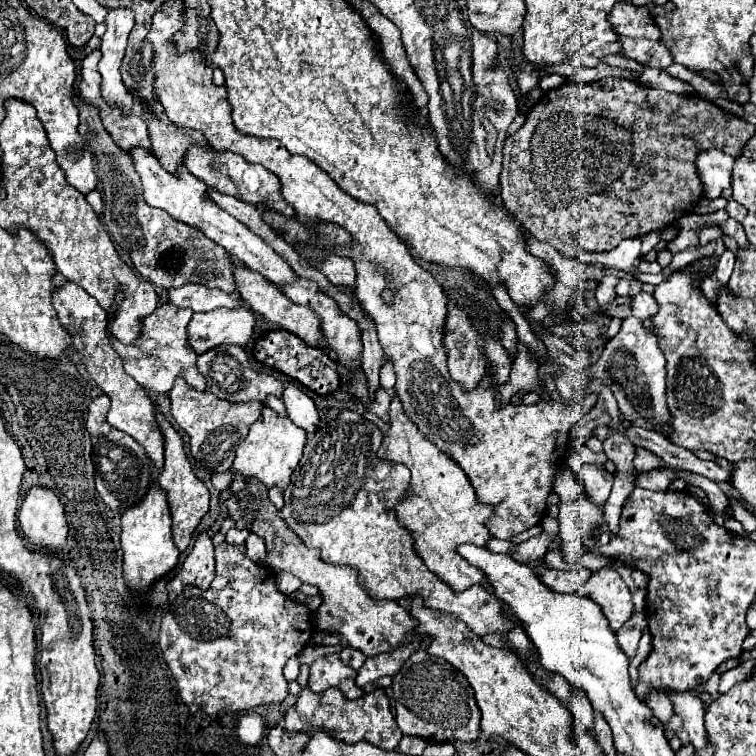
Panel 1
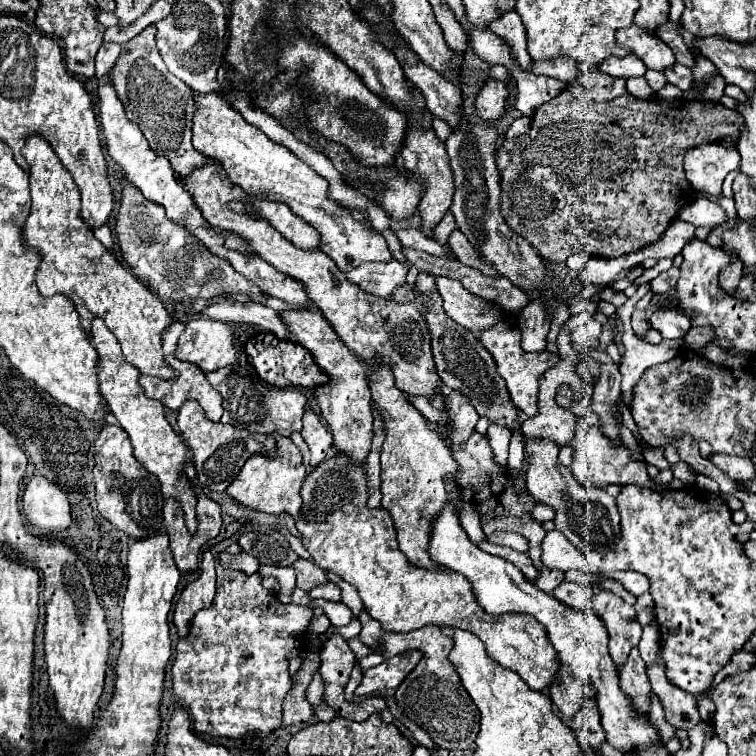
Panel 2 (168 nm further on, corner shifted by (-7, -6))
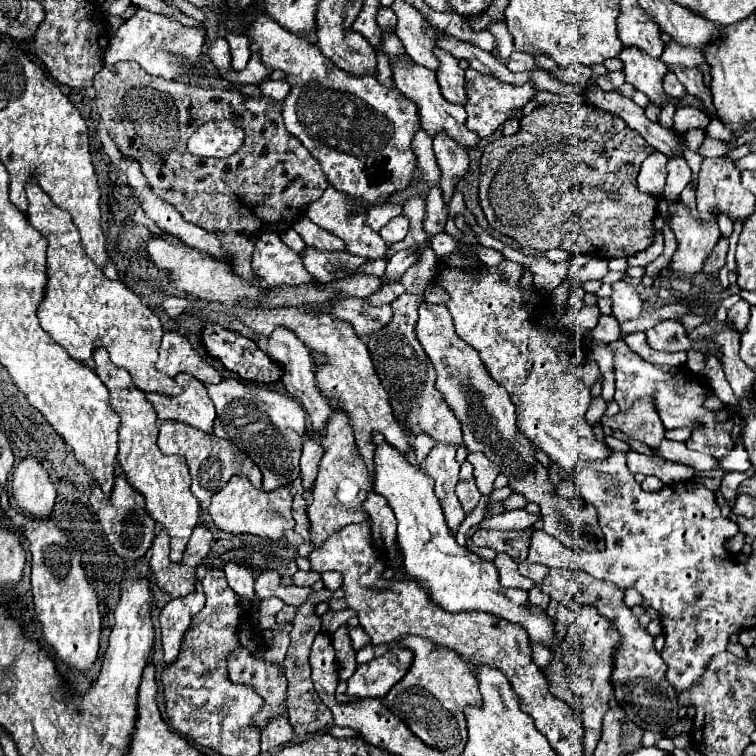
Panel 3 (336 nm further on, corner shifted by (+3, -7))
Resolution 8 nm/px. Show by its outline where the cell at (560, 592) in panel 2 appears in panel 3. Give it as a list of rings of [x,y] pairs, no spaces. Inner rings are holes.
[[[550,600],[546,612],[548,612],[550,618],[554,618],[558,636],[566,636],[568,624],[572,624],[572,620],[576,620],[576,610],[572,610],[572,608],[564,606],[564,604],[558,604],[556,600]]]

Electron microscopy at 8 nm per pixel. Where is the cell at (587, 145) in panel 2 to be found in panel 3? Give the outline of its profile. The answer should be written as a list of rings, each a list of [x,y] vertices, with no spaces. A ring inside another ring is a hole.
[[[546,104],[546,106],[538,106],[532,114],[522,116],[520,118],[520,130],[512,136],[502,136],[498,140],[492,140],[486,148],[484,154],[480,158],[480,206],[484,210],[484,216],[488,220],[488,224],[498,230],[500,234],[506,234],[510,238],[514,238],[522,248],[532,248],[536,252],[546,252],[552,248],[560,248],[566,250],[570,254],[584,254],[590,258],[628,258],[634,256],[642,250],[646,250],[652,244],[652,236],[654,236],[654,218],[656,218],[656,206],[658,206],[658,196],[640,192],[636,186],[636,178],[640,172],[640,164],[654,154],[656,148],[652,148],[636,130],[628,128],[628,124],[620,118],[614,116],[606,110],[600,110],[596,106],[576,106],[576,104]]]

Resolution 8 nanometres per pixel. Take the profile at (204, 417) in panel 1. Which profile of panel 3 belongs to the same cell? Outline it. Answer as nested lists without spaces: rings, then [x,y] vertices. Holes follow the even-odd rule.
[[[166,420],[160,426],[158,446],[164,454],[180,454],[186,458],[188,468],[190,468],[190,478],[192,478],[192,494],[200,500],[202,506],[208,506],[210,498],[216,492],[220,492],[234,474],[242,474],[242,476],[250,478],[250,482],[256,488],[262,488],[262,474],[260,474],[258,466],[244,452],[240,452],[230,440],[216,438],[214,434],[196,430],[178,420]]]

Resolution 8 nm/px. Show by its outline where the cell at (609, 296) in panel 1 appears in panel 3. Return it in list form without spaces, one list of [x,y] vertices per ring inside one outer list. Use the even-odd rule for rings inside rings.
[[[594,304],[594,306],[582,306],[582,308],[578,310],[578,322],[580,322],[582,328],[588,328],[588,330],[596,328],[598,316],[600,316],[600,310],[598,310],[596,304]]]

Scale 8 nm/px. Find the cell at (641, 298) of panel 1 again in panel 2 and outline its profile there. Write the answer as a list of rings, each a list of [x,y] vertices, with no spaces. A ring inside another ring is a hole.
[[[658,307],[652,317],[650,325],[660,331],[664,339],[682,339],[690,329],[690,319],[674,307]]]

